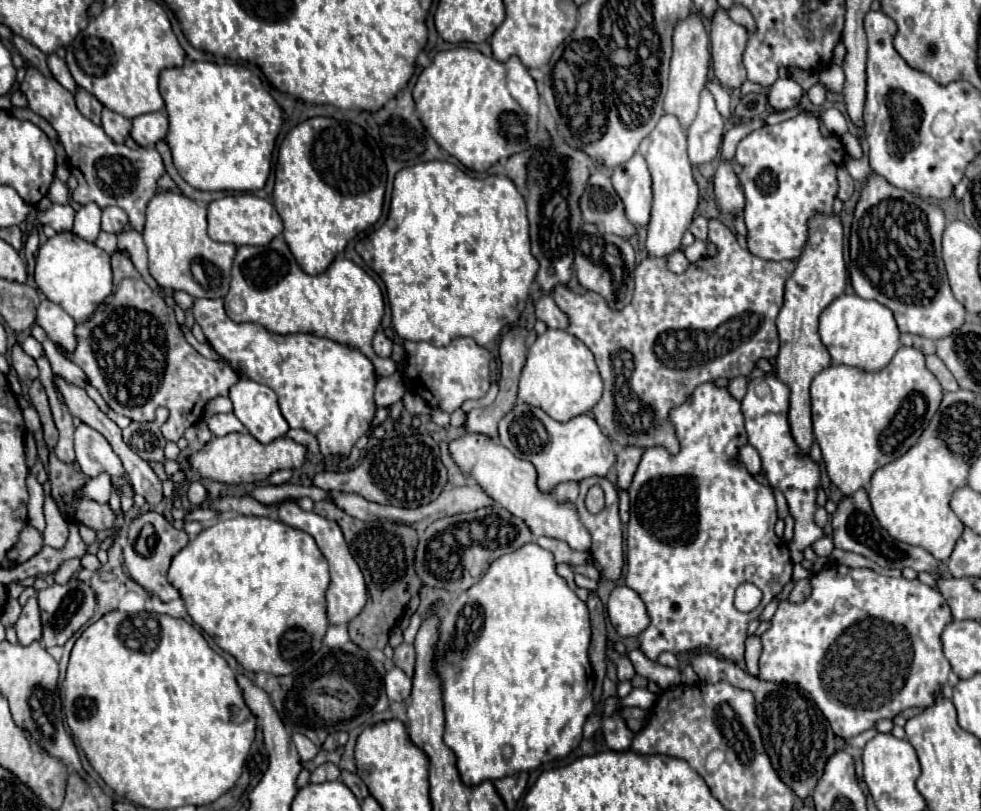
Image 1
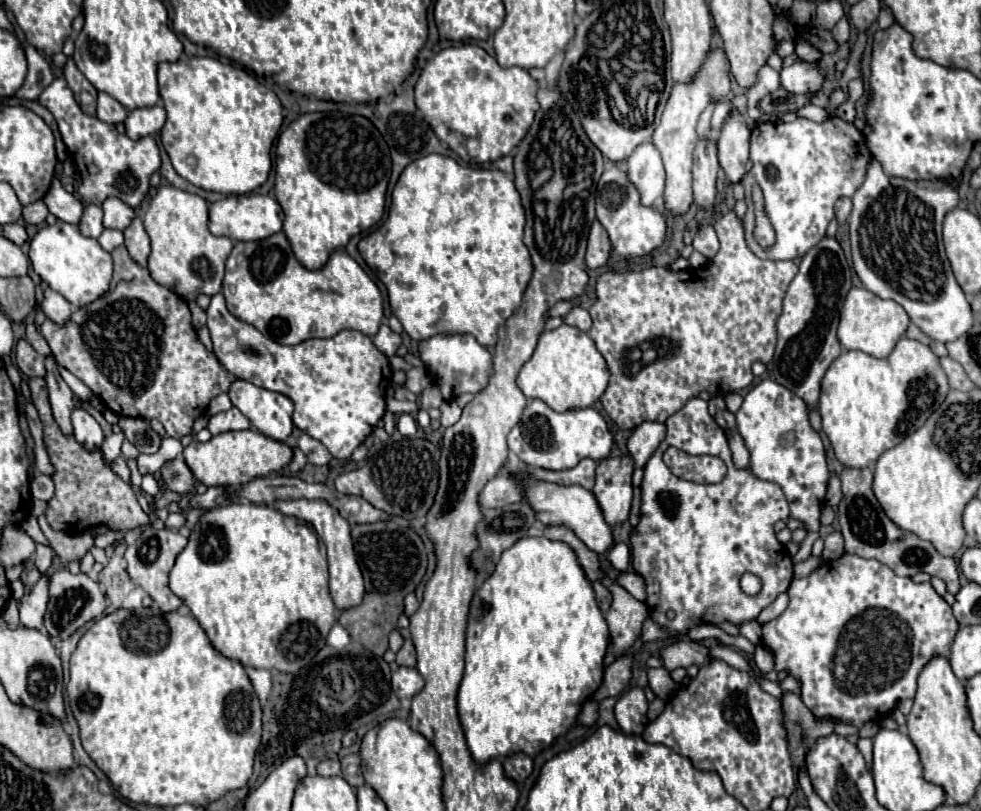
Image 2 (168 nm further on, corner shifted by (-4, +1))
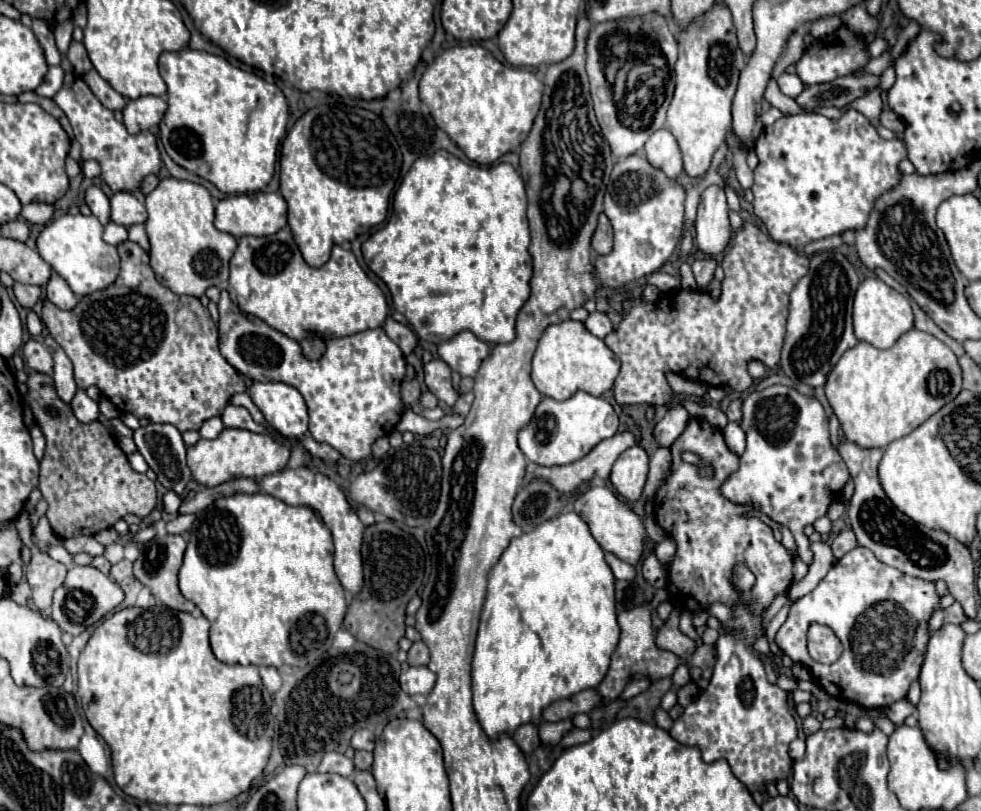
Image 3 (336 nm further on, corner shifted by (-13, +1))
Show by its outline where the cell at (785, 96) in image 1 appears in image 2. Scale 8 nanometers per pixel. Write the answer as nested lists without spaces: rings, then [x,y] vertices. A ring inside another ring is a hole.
[[[794,61],[790,67],[784,67],[780,71],[782,77],[782,87],[790,93],[816,93],[822,83],[824,75],[818,67],[818,63],[808,63],[808,61]]]

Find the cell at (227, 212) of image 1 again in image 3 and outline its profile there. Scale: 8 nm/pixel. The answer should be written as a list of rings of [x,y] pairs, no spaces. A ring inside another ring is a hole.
[[[257,191],[257,193],[245,193],[245,195],[231,195],[221,199],[215,209],[215,227],[219,231],[233,235],[235,239],[243,235],[253,235],[253,237],[273,235],[285,225],[287,225],[287,203],[277,193]]]

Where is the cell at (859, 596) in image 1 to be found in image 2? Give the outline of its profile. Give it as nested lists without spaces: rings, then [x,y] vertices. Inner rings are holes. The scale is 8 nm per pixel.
[[[844,553],[842,557],[838,557],[834,561],[824,561],[822,567],[818,567],[812,575],[808,575],[804,579],[794,579],[790,589],[788,589],[788,595],[790,595],[790,603],[788,603],[786,611],[762,627],[762,643],[774,653],[774,663],[776,663],[774,669],[776,671],[788,671],[792,677],[796,677],[800,681],[802,701],[806,703],[806,707],[810,707],[810,711],[814,711],[814,715],[818,715],[818,717],[830,715],[830,717],[842,719],[846,723],[852,723],[856,727],[860,727],[866,721],[884,719],[892,709],[896,709],[898,701],[912,699],[916,693],[916,679],[918,679],[918,673],[922,671],[922,667],[934,655],[948,657],[950,655],[950,643],[958,631],[958,623],[952,615],[950,605],[934,591],[934,587],[930,583],[914,583],[910,577],[898,577],[890,567],[882,565],[876,559],[864,559],[864,557],[850,555],[850,553]]]

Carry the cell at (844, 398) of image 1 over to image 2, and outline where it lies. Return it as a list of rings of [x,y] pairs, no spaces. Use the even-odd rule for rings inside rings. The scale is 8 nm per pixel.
[[[902,337],[886,359],[844,351],[822,377],[818,409],[838,461],[844,467],[872,467],[876,459],[912,435],[940,407],[950,391],[938,355],[924,343]]]

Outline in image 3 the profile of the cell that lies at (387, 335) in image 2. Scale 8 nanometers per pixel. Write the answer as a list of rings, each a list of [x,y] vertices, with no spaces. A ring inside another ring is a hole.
[[[387,317],[383,329],[385,329],[387,337],[389,337],[391,341],[395,341],[395,343],[401,347],[403,355],[409,355],[409,353],[415,349],[415,345],[417,345],[417,337],[415,337],[415,333],[413,333],[407,325],[401,325],[401,323],[397,323],[395,319]]]

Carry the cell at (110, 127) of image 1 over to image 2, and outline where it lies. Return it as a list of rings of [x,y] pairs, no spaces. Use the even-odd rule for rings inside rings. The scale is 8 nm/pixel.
[[[98,93],[98,103],[96,103],[96,117],[106,121],[106,123],[120,123],[124,121],[128,111],[108,93]]]

